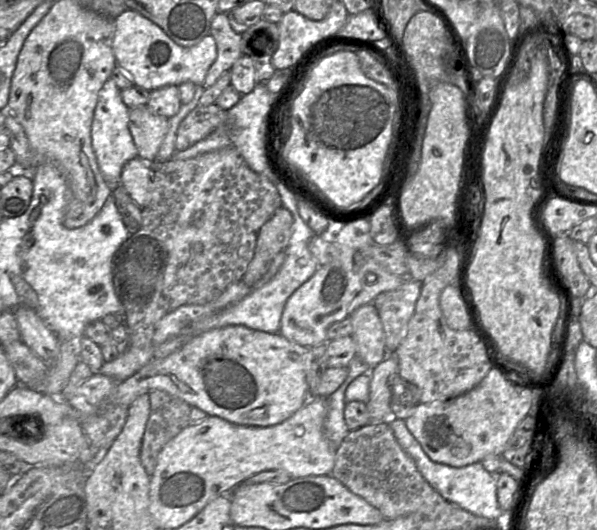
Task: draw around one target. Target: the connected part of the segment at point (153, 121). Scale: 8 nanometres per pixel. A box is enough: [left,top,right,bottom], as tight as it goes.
[129,106,169,161]

